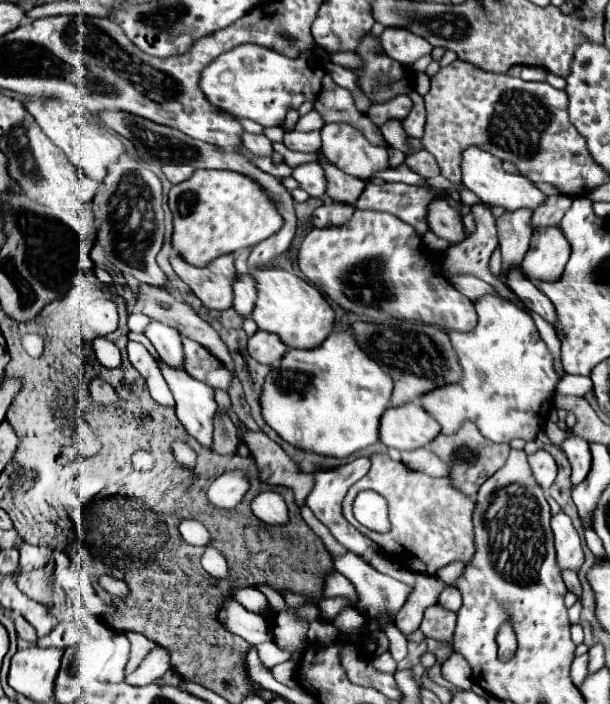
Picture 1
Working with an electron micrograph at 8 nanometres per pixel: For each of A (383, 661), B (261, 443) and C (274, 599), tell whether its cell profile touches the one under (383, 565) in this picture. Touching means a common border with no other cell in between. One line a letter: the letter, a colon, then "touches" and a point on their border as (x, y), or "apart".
A: apart
B: touches (311, 489)
C: apart

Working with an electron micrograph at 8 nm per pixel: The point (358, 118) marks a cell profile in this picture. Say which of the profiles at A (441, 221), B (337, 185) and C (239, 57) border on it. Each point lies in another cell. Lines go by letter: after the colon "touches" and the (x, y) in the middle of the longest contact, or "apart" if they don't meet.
A: apart
B: apart
C: touches (321, 86)

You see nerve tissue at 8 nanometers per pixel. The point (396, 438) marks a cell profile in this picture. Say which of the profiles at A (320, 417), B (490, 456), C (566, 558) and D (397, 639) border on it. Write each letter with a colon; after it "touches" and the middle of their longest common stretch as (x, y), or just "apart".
A: touches (378, 423)
B: touches (431, 439)
C: apart
D: apart

